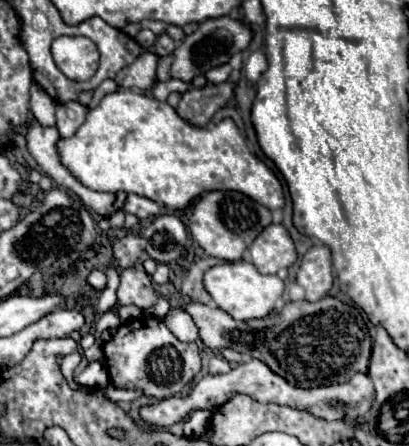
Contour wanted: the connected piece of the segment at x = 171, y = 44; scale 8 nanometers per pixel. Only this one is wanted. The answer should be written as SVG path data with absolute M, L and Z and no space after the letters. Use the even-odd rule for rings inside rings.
M161 34L155 42L155 54L157 56L169 56L173 50L175 50L175 40L169 36L169 34Z

